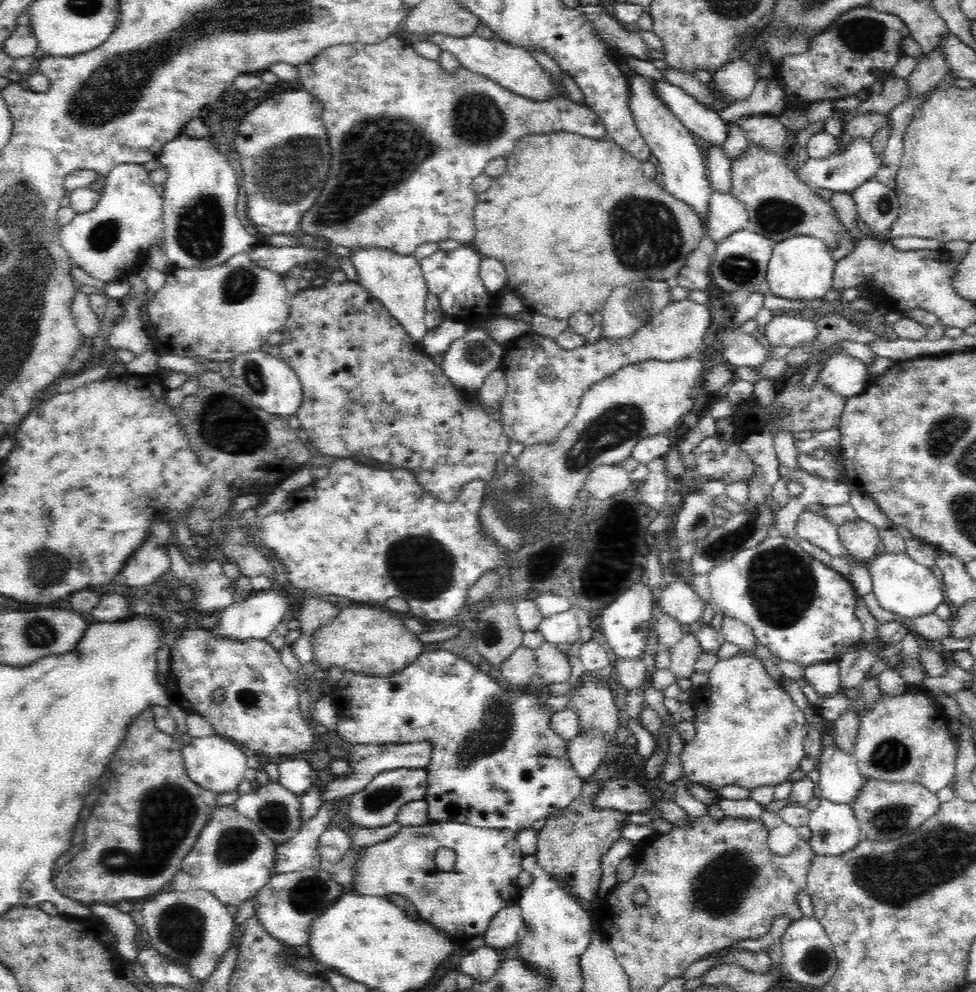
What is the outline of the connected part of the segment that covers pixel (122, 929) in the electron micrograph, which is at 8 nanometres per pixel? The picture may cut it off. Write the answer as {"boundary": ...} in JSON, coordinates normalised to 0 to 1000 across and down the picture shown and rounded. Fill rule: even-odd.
{"boundary":[[[96,911],[92,916],[95,926],[103,928],[119,945],[119,955],[130,972],[141,966],[142,956],[138,951],[139,941],[145,938],[142,924],[120,917],[118,912]]]}

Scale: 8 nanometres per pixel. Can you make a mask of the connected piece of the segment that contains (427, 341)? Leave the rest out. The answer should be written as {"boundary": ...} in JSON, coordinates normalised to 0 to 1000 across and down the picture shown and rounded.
{"boundary":[[[456,319],[449,329],[438,333],[431,346],[433,354],[441,360],[457,355],[465,343],[477,337],[480,331],[477,326]]]}

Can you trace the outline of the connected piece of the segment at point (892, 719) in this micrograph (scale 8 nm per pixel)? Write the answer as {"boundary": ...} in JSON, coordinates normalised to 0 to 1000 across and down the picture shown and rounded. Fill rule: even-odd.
{"boundary":[[[942,691],[930,693],[928,697],[922,697],[917,701],[903,700],[881,725],[874,761],[886,787],[940,788],[957,800],[976,790],[980,782],[977,778],[980,778],[980,764],[982,764],[980,761],[982,747],[971,737],[971,727],[961,707]]]}

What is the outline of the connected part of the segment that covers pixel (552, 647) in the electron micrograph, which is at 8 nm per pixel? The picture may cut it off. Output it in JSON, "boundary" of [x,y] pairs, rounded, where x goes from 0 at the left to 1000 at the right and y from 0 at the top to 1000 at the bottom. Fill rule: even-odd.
{"boundary":[[[557,646],[547,657],[550,664],[549,679],[557,683],[558,690],[580,688],[584,683],[582,661],[569,648]]]}

